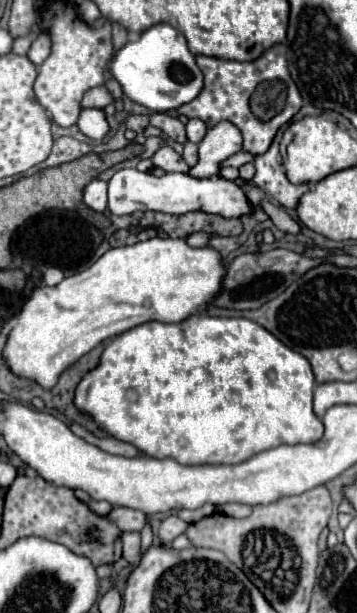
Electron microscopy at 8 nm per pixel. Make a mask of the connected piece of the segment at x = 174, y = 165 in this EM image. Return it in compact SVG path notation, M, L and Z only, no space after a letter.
M162 146L154 156L152 156L152 164L156 168L162 168L164 172L188 172L190 166L184 162L184 158L174 152L170 146Z

